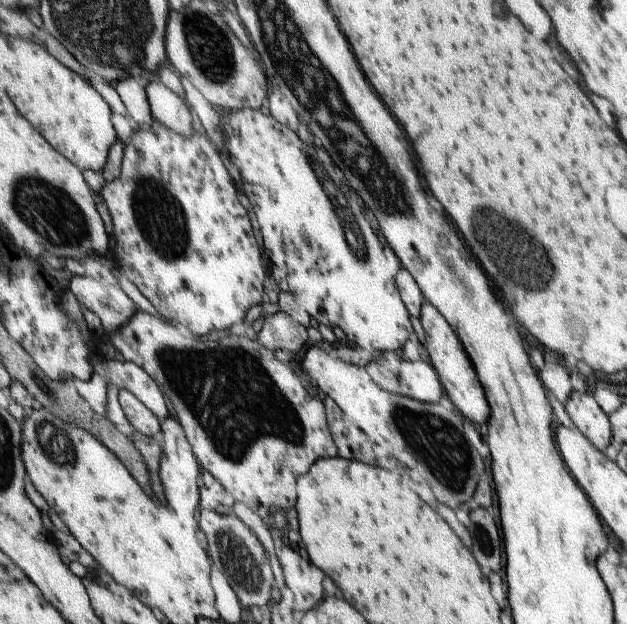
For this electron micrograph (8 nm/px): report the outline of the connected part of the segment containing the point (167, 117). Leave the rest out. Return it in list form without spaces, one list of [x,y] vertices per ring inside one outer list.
[[[148,77],[146,82],[152,119],[178,132],[180,136],[190,138],[194,134],[194,128],[186,102],[180,96],[176,96],[170,88],[166,88],[161,81]]]

